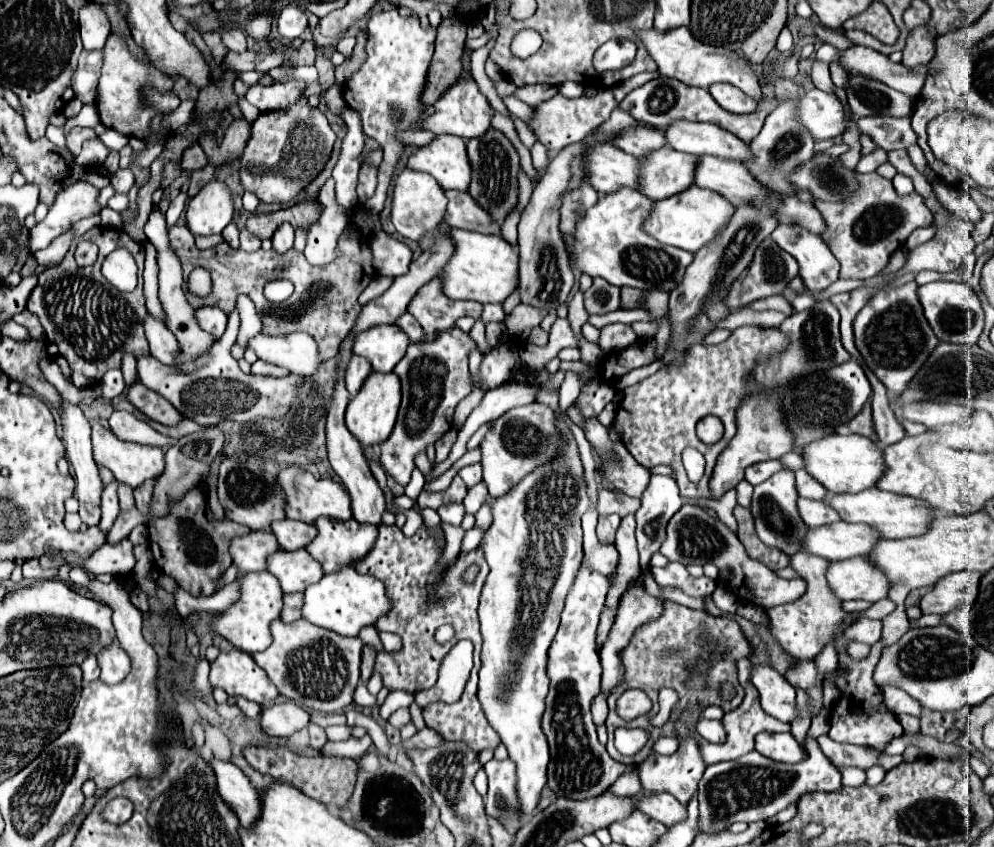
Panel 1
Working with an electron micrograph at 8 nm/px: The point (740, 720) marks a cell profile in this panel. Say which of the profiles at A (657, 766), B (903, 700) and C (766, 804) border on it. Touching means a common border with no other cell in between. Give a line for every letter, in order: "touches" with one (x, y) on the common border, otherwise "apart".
A: touches (700, 748)
B: apart
C: touches (730, 759)

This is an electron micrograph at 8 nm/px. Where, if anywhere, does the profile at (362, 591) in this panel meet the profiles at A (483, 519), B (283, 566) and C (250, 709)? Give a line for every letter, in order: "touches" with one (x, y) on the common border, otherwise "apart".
A: apart
B: touches (314, 582)
C: apart

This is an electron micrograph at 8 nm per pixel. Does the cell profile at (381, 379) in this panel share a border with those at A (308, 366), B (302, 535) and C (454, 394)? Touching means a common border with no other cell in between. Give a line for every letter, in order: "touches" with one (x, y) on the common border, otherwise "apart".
A: apart
B: apart
C: touches (398, 409)

